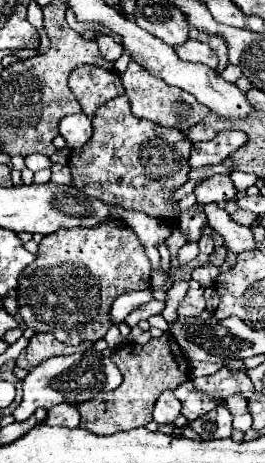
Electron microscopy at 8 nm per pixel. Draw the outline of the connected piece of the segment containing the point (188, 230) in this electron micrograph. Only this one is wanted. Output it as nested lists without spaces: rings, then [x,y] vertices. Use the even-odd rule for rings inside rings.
[[[193,205],[179,217],[179,229],[187,237],[187,243],[197,243],[201,239],[201,229],[205,227],[205,215],[201,213],[199,205]]]

